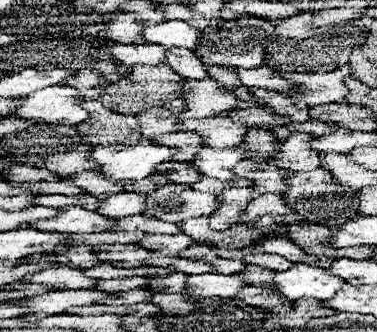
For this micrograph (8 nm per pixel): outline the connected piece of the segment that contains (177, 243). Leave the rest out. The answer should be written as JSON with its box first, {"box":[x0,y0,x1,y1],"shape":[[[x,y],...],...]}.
{"box":[139,233,193,255],"shape":[[[185,233],[177,235],[145,235],[143,241],[139,241],[141,247],[159,251],[161,255],[177,255],[193,245],[193,239]]]}

